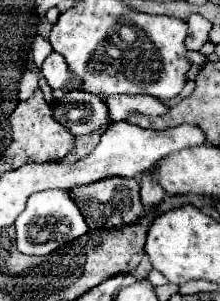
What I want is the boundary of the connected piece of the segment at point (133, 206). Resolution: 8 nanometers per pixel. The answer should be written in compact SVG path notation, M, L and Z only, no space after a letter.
M103 178L87 186L75 186L69 190L69 196L79 206L81 214L87 220L87 226L93 228L119 228L123 224L133 224L143 214L143 204L139 196L139 182L131 178Z

